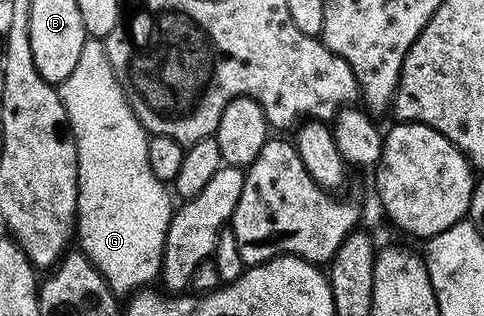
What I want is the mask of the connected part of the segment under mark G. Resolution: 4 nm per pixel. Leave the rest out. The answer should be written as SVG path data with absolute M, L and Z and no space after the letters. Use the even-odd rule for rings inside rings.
M87 39L76 70L72 70L70 77L60 86L60 95L67 125L78 148L77 243L78 240L82 243L82 255L94 264L115 296L130 298L149 289L153 285L150 283L159 279L166 235L176 208L170 205L172 196L167 185L156 179L148 166L150 136L130 107L123 85L118 85L118 76L106 57L106 46L101 40Z

